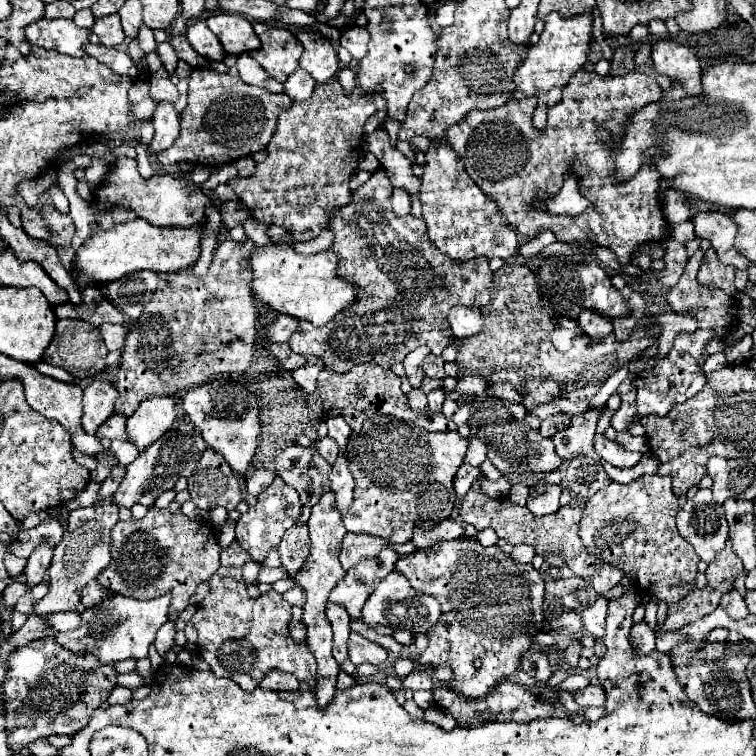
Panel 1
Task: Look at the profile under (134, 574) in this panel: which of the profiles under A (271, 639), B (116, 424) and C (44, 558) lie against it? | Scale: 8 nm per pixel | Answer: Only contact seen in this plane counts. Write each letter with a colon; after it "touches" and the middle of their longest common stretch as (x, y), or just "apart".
A: touches (218, 567)
B: apart
C: apart

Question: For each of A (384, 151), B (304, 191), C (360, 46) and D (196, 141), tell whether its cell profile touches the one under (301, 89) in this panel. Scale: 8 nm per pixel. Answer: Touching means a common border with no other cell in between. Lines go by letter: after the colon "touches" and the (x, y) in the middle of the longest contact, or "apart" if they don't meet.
A: apart
B: touches (308, 98)
C: apart
D: touches (288, 96)

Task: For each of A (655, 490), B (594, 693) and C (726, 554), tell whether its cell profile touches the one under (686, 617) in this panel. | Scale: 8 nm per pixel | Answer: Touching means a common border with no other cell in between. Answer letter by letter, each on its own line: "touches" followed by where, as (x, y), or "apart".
A: touches (682, 597)
B: apart
C: touches (720, 585)

